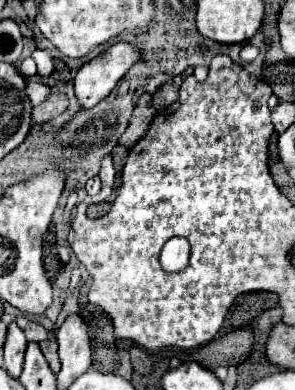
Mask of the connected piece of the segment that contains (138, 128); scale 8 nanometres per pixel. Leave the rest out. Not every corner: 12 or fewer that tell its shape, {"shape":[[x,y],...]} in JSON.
{"shape":[[141,94],[119,144],[131,148],[153,118],[151,94]]}

